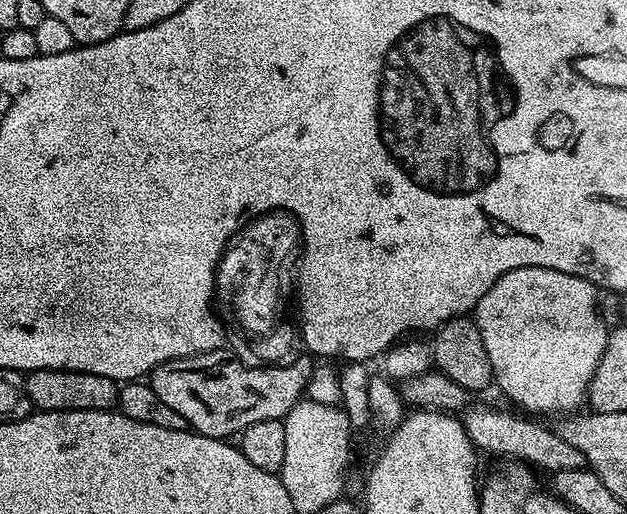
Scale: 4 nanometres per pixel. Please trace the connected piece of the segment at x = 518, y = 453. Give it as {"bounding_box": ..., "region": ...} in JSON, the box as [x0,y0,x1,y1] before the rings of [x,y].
{"bounding_box":[462,407,586,474],"region":[[[469,407],[463,413],[462,423],[473,449],[480,451],[481,448],[482,451],[489,452],[492,456],[504,456],[500,458],[509,458],[514,462],[525,462],[541,473],[543,473],[542,471],[548,472],[547,474],[585,467],[586,461],[582,450],[570,446],[570,442],[566,442],[566,438],[562,438],[559,431],[552,429],[551,432],[546,425],[539,424],[536,421],[539,419],[529,418],[524,414],[507,416],[504,412],[483,412],[480,408],[471,408]]]}

